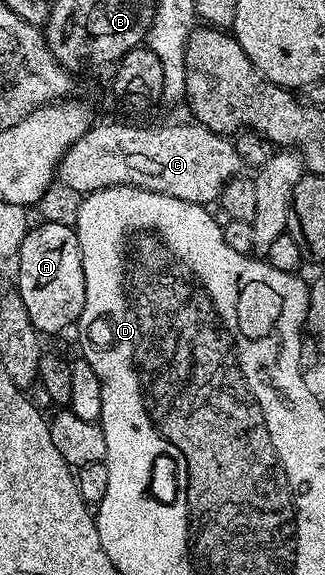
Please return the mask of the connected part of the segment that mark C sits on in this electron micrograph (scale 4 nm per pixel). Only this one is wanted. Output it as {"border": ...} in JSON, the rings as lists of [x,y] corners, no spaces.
{"border":[[[123,122],[92,125],[60,160],[58,181],[84,196],[114,186],[136,186],[210,207],[218,203],[227,181],[240,173],[240,158],[230,137],[214,134],[198,124],[190,125],[126,126]]]}

